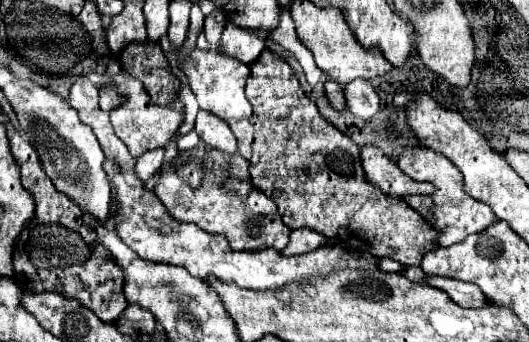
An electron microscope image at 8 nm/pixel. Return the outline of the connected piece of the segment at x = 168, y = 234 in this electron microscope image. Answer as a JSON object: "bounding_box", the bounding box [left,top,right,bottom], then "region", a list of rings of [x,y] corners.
{"bounding_box":[68,75,376,289],"region":[[[82,75],[76,79],[76,83],[70,89],[68,97],[70,105],[78,111],[80,119],[88,123],[94,129],[94,135],[100,141],[100,147],[106,155],[104,171],[114,187],[114,225],[118,237],[142,259],[154,261],[154,263],[168,263],[168,265],[180,265],[190,271],[190,275],[206,279],[208,275],[214,275],[218,281],[236,283],[244,289],[278,289],[286,281],[306,279],[306,277],[318,277],[328,275],[338,269],[374,269],[376,257],[370,253],[358,253],[350,251],[346,245],[324,245],[316,251],[294,255],[294,257],[282,257],[274,249],[262,249],[262,251],[234,251],[230,249],[224,235],[214,235],[208,231],[202,231],[194,223],[180,223],[172,215],[168,215],[166,207],[160,203],[160,199],[154,195],[154,191],[144,189],[144,183],[134,173],[136,159],[126,151],[126,145],[116,137],[112,131],[108,113],[104,113],[98,105],[98,87]]]}

